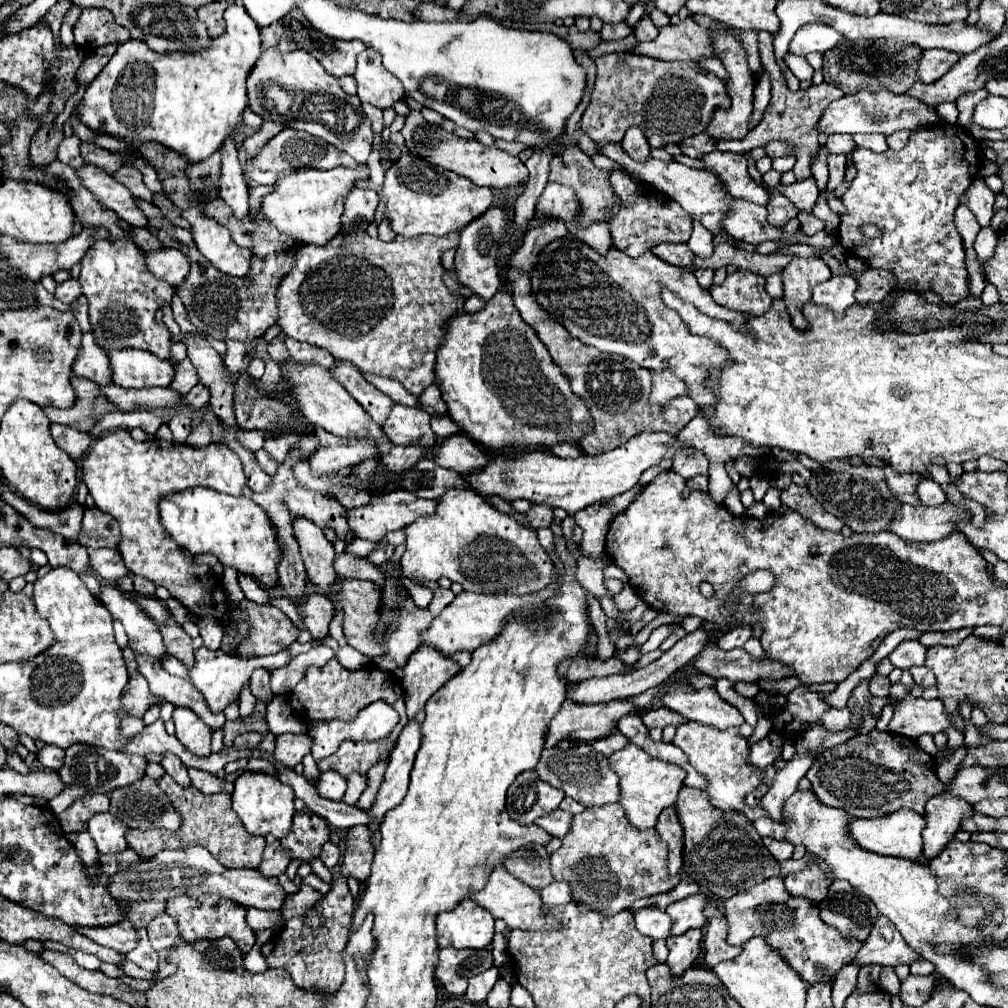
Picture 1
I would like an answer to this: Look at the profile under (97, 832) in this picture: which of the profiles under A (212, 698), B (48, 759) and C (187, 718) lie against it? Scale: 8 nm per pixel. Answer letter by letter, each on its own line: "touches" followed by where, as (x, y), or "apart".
A: apart
B: apart
C: apart

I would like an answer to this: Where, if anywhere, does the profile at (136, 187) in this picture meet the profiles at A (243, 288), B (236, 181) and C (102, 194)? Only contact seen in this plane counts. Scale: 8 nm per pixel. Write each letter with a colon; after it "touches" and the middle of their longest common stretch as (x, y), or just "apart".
A: touches (143, 200)
B: apart
C: touches (124, 186)

